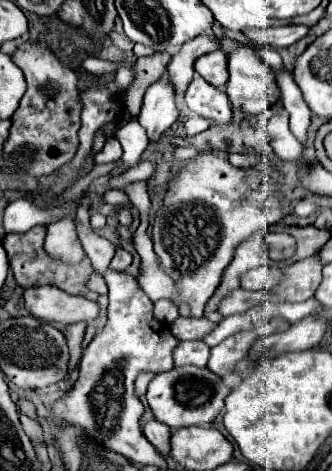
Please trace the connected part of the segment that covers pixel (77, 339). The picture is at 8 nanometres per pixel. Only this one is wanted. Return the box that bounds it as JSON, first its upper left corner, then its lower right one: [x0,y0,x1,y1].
[63,323,87,369]

